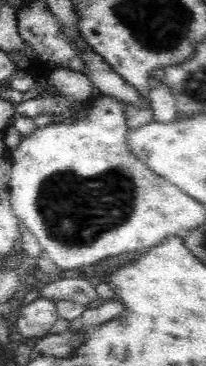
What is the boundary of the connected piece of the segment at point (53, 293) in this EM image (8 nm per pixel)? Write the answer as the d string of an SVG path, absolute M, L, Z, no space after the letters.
M54 276L51 282L40 288L39 291L47 300L72 300L86 307L98 302L95 288L88 280L82 280L82 278L62 280Z

